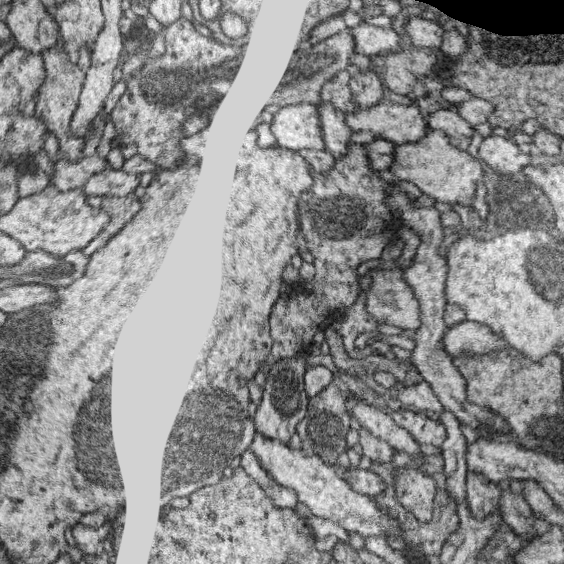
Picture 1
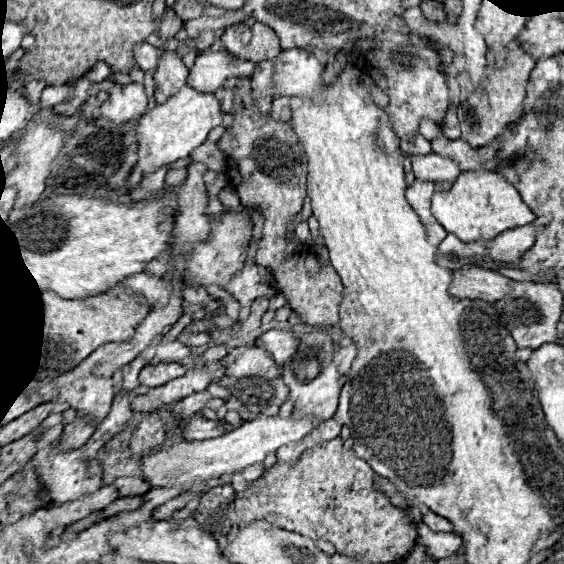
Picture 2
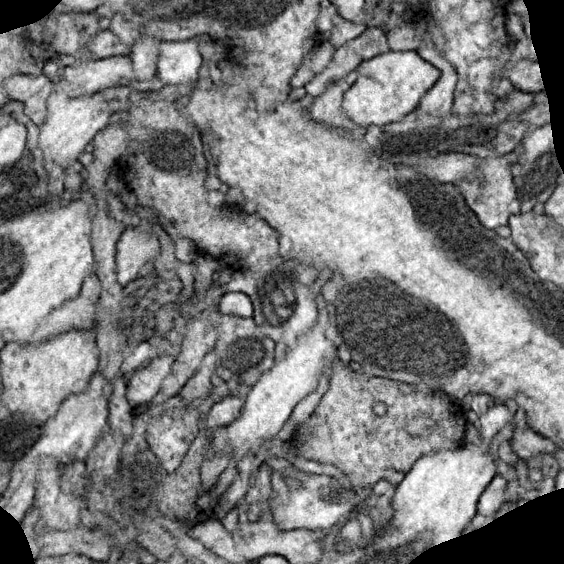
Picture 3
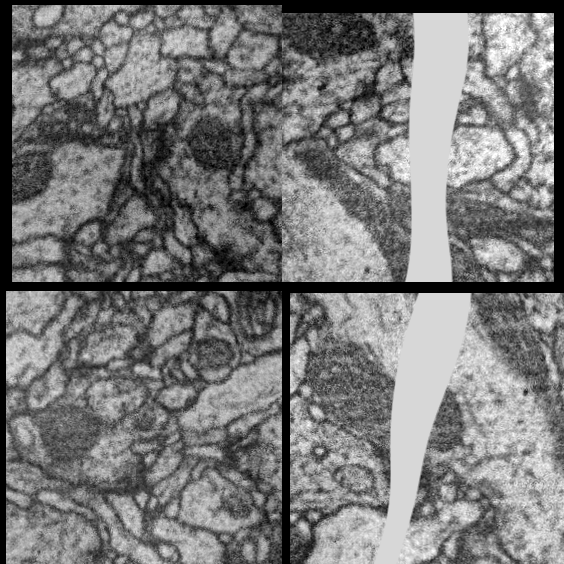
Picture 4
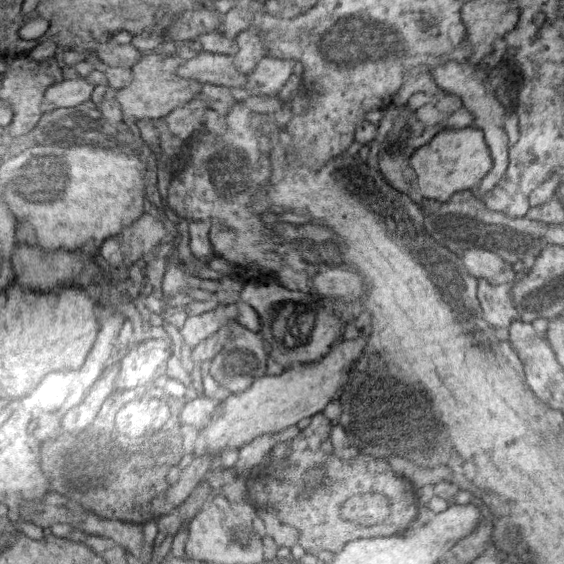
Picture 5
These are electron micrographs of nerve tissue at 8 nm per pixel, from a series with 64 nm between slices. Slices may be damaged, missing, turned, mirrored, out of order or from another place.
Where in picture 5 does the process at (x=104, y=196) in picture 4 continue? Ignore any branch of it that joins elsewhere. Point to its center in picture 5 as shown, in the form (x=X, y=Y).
(x=65, y=190)

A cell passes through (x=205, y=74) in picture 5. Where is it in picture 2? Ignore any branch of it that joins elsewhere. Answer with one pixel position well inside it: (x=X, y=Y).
(x=211, y=68)

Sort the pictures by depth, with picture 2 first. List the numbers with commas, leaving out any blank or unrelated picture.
2, 1, 3, 4, 5

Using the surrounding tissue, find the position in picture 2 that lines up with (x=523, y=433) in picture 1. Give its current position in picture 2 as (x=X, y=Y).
(x=74, y=360)

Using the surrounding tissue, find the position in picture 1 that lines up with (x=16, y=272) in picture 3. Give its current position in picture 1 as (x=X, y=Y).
(x=531, y=282)

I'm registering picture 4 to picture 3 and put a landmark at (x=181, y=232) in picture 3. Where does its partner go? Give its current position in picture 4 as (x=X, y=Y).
(x=187, y=215)

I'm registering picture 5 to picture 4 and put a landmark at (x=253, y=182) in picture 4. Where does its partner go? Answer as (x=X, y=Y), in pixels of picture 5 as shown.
(x=272, y=208)

